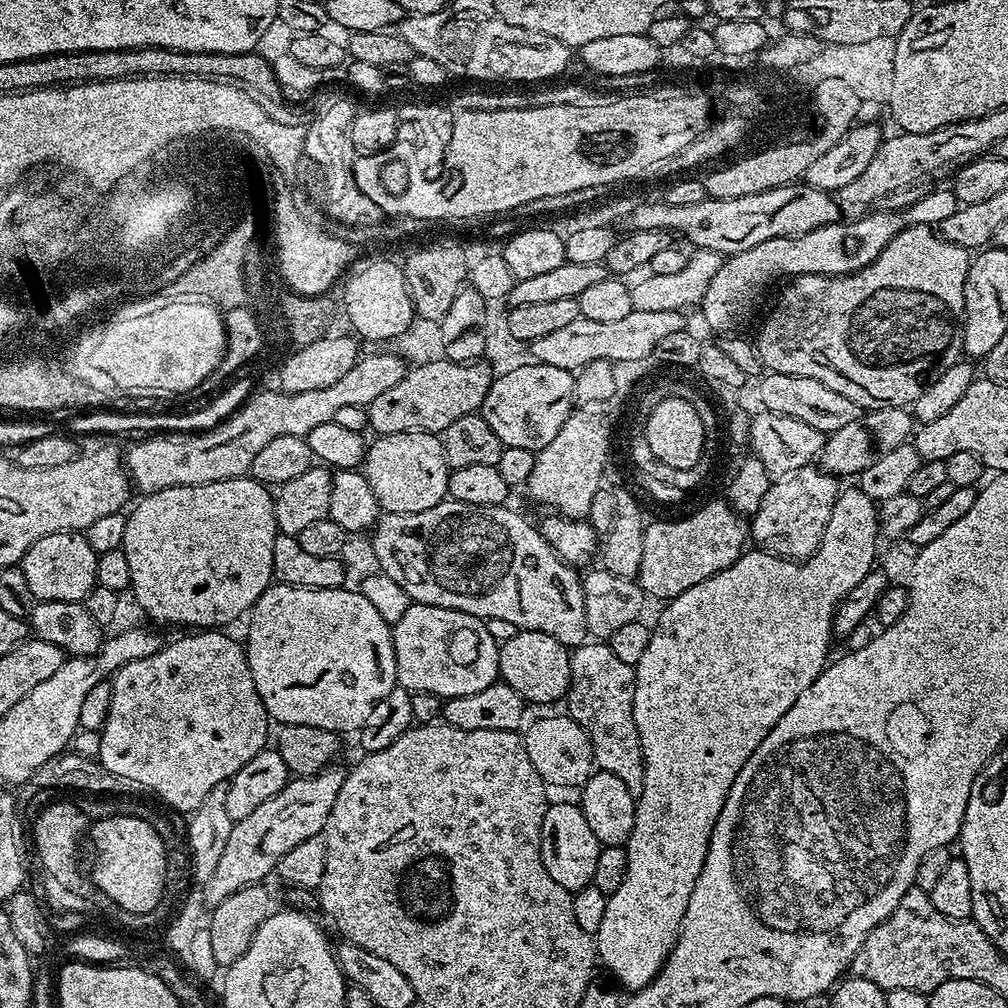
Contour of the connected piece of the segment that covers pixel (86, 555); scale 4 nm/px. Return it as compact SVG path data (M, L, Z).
M59 532L50 534L46 538L38 538L34 546L30 546L24 553L22 567L26 574L26 583L30 591L36 595L37 601L41 600L74 600L83 601L86 594L96 587L96 558L98 553L90 546L90 542L79 532Z

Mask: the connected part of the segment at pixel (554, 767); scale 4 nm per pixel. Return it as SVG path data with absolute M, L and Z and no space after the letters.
M567 714L540 716L532 725L530 724L522 732L526 758L530 758L530 763L534 765L534 770L538 770L545 785L553 789L554 787L573 788L573 790L583 788L594 771L592 747L586 730L582 730L582 726L578 726L578 722L574 722Z

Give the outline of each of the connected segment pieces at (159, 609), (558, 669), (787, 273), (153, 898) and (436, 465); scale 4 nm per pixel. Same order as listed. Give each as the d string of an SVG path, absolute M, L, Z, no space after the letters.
M237 478L210 482L209 484L191 484L190 486L174 486L163 488L157 492L149 492L143 497L144 501L133 512L127 513L126 538L124 553L130 561L130 596L136 599L136 604L156 624L185 624L188 630L220 630L224 624L232 624L236 619L252 611L258 598L273 583L272 567L274 566L274 542L278 535L276 519L274 518L274 496L260 481L251 478Z
M517 630L510 642L500 645L499 679L508 684L529 705L563 701L570 686L570 652L550 634Z
M951 187L936 188L925 191L924 197L904 212L872 212L869 216L860 216L857 220L845 219L843 222L827 224L810 234L801 236L783 236L770 238L759 246L750 246L738 254L727 257L723 266L714 274L710 286L706 286L704 299L700 301L699 311L704 311L704 320L719 334L728 334L752 312L756 299L764 292L764 287L779 276L791 278L818 274L819 276L844 276L848 272L857 272L874 262L882 250L902 229L910 224L927 224L939 226L950 214L956 212L958 205L956 195Z
M101 815L93 822L92 829L88 832L88 840L92 843L92 887L97 888L106 898L110 898L110 902L116 902L127 914L146 915L147 912L154 910L164 896L170 851L163 844L158 832L150 826L150 822L130 816Z
M395 432L389 436L377 435L376 441L367 445L362 471L374 490L374 498L384 512L414 514L438 506L448 496L448 473L446 454L442 450L439 435L430 432Z

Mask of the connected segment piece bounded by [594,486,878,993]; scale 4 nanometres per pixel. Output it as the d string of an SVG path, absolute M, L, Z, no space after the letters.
M859 486L845 487L840 497L834 502L834 510L830 514L830 522L822 534L822 542L813 556L806 560L785 560L783 556L772 556L768 552L748 550L730 565L726 570L698 582L698 586L690 586L682 594L663 605L664 613L660 621L652 628L650 646L638 658L634 665L636 681L634 682L634 726L638 726L638 738L642 742L642 758L644 759L644 785L642 794L636 797L636 813L634 814L634 830L630 834L626 845L628 850L628 869L626 878L622 878L622 886L614 890L606 902L606 915L602 918L602 926L598 926L596 935L596 954L601 965L608 967L608 972L621 984L628 988L629 993L637 992L651 984L659 974L660 967L668 961L668 955L676 944L676 939L682 926L682 918L686 914L686 906L690 906L690 894L694 894L694 882L698 882L698 874L702 874L702 866L706 862L706 850L712 837L714 826L718 822L718 814L722 814L722 806L730 794L730 786L734 786L734 778L746 766L750 754L762 746L762 738L774 730L778 718L798 702L798 694L822 674L822 670L829 663L828 647L834 643L832 623L836 607L874 570L877 563L876 536L878 537L878 508L872 499L862 494Z

